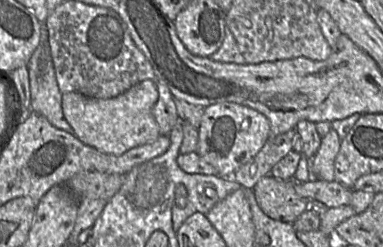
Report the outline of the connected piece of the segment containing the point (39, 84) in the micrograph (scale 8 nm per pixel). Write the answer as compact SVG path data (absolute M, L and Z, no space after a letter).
M43 25L40 43L26 65L30 81L31 111L44 116L54 127L74 134L63 114L63 93L58 86L50 46L46 42L49 42L49 38Z

